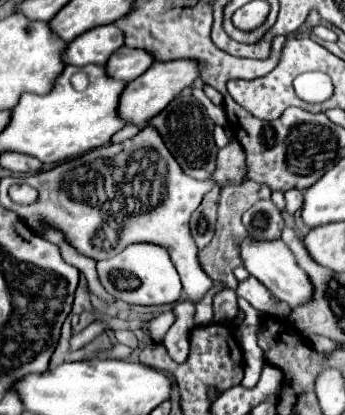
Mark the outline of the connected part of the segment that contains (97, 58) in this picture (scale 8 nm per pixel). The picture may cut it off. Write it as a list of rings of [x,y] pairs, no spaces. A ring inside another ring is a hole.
[[[115,24],[97,26],[81,36],[77,36],[63,50],[63,64],[87,66],[87,64],[105,64],[109,56],[123,46],[123,32]]]

